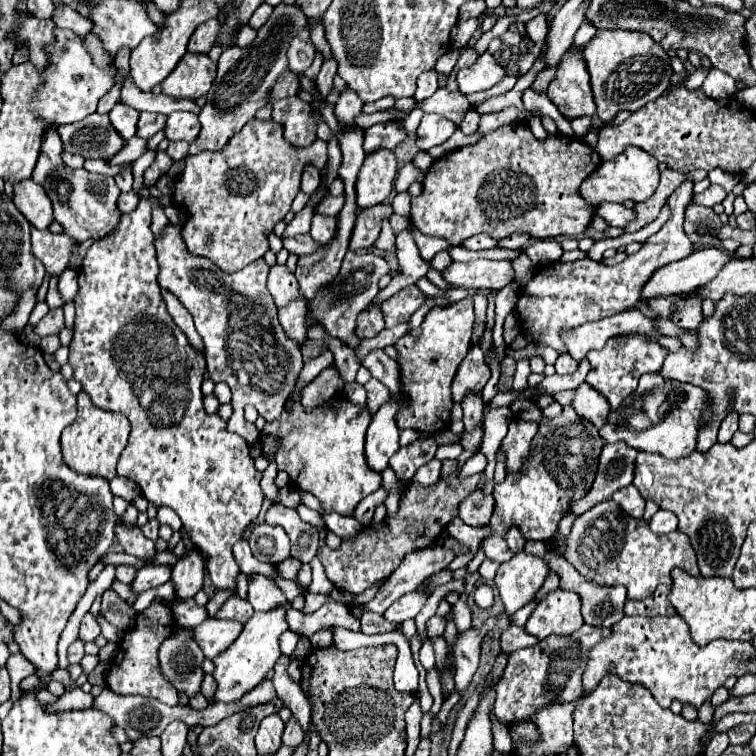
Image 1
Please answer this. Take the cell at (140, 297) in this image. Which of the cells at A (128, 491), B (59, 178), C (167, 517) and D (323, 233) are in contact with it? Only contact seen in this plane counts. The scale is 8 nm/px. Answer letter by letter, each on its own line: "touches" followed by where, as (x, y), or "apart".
A: touches (131, 481)
B: touches (113, 230)
C: touches (176, 512)
D: apart

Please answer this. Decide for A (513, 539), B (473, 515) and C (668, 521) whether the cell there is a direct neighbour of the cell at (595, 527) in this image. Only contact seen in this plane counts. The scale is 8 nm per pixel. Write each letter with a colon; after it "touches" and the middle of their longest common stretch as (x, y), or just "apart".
A: apart
B: apart
C: touches (658, 533)

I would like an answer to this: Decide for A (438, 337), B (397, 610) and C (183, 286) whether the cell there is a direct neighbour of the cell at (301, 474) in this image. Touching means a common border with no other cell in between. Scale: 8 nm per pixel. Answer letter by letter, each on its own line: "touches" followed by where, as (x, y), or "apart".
A: apart
B: apart
C: touches (277, 418)

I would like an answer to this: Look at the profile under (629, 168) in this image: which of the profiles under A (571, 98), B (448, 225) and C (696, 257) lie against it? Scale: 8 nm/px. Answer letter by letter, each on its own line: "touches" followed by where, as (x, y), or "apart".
A: apart
B: touches (581, 184)
C: apart

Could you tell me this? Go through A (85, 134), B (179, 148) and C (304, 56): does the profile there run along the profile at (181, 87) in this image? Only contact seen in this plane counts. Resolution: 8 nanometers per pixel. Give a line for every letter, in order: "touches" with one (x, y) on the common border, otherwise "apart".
A: apart
B: apart
C: apart

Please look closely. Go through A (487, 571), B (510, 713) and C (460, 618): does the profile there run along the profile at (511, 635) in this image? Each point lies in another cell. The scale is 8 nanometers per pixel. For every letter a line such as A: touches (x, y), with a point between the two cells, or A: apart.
A: apart
B: touches (522, 647)
C: apart

